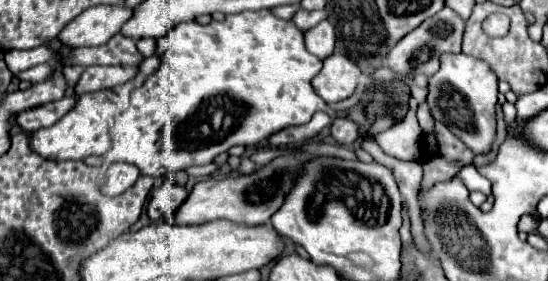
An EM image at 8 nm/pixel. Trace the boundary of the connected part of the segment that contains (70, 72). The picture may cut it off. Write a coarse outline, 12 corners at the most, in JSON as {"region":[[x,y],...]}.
{"region":[[64,67],[68,89],[66,95],[74,97],[76,81],[80,79],[84,67]]}

